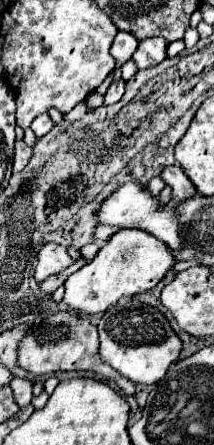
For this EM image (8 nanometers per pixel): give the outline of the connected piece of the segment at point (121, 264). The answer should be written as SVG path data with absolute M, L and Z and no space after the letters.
M122 229L110 237L110 241L86 267L78 269L66 279L64 301L72 309L88 315L102 313L122 297L144 293L156 287L156 283L164 279L164 275L172 269L174 263L176 261L170 249L154 235L142 229Z

